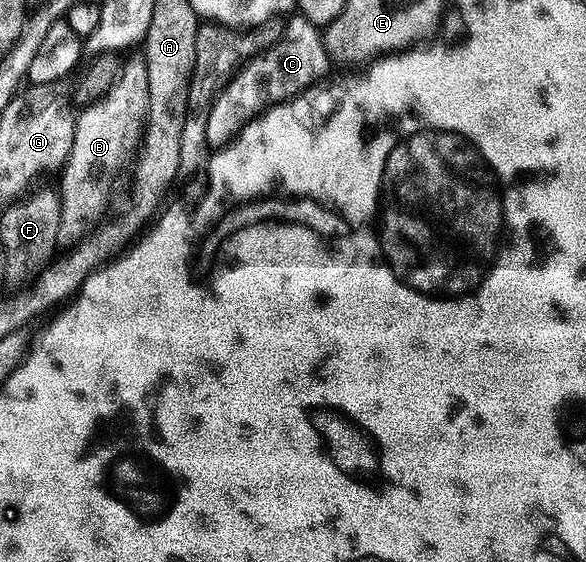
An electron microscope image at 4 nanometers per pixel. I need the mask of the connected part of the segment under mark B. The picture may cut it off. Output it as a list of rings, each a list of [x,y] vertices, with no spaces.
[[[143,54],[131,55],[121,62],[120,72],[107,93],[75,116],[74,145],[68,162],[62,168],[64,177],[58,184],[62,205],[62,221],[58,225],[60,245],[78,243],[109,210],[110,196],[114,191],[112,178],[119,173],[124,154],[135,152],[142,138],[144,122],[148,119],[150,80],[146,77]]]

